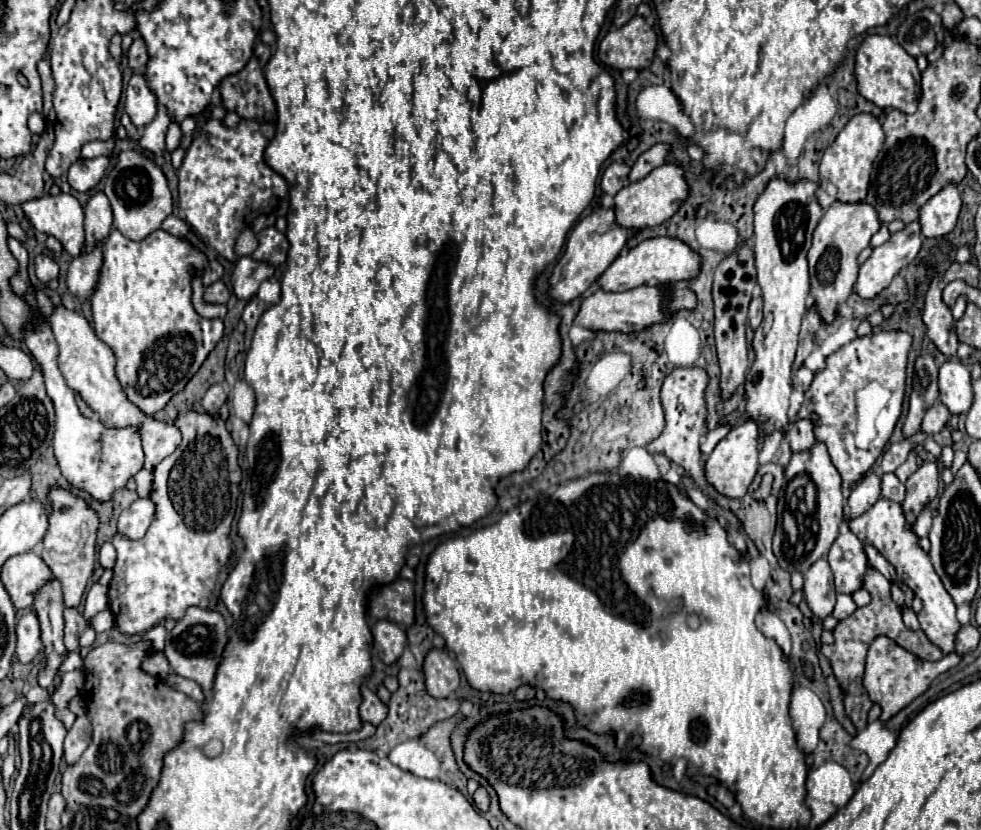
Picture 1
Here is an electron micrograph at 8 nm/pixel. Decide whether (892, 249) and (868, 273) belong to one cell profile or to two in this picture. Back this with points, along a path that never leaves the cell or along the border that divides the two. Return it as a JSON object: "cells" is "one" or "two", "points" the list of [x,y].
{"cells":"one","points":[[881,259]]}

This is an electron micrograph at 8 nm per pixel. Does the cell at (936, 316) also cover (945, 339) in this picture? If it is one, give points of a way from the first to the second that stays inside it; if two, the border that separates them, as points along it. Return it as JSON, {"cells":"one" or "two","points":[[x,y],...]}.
{"cells":"one","points":[[938,329]]}

